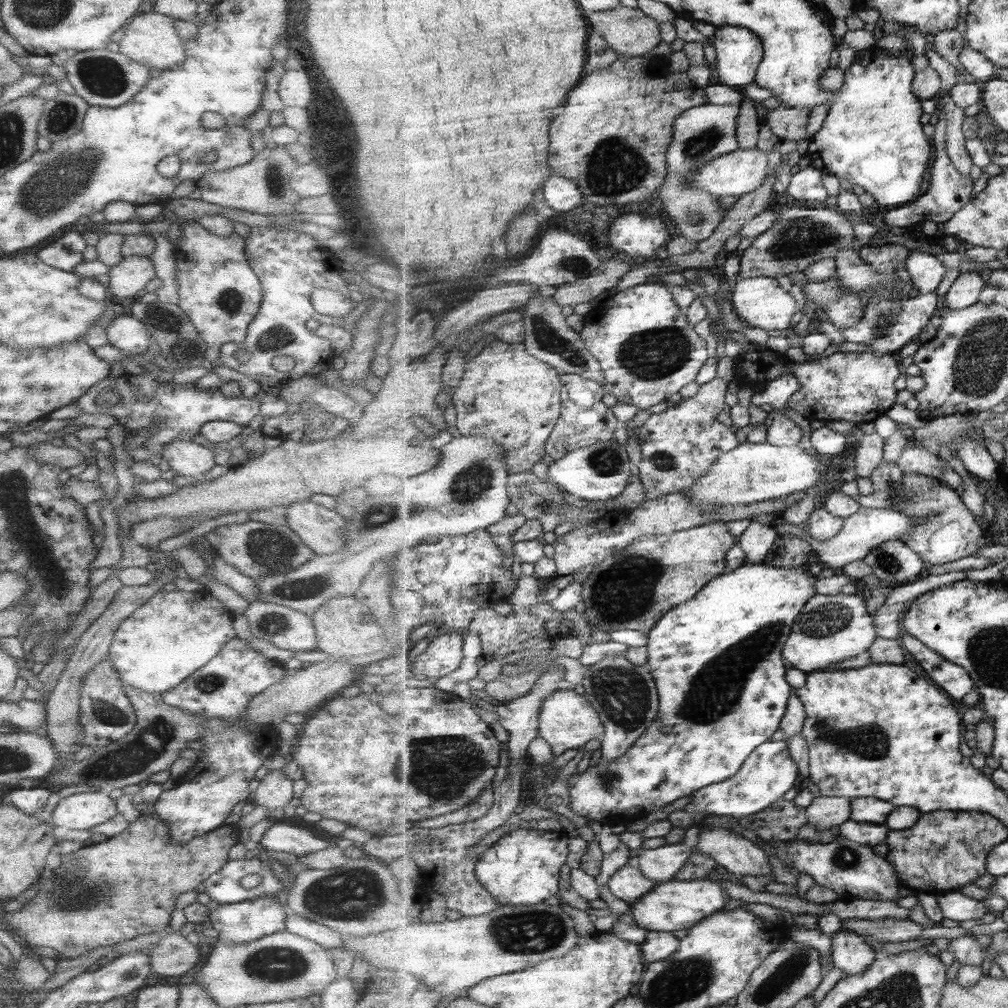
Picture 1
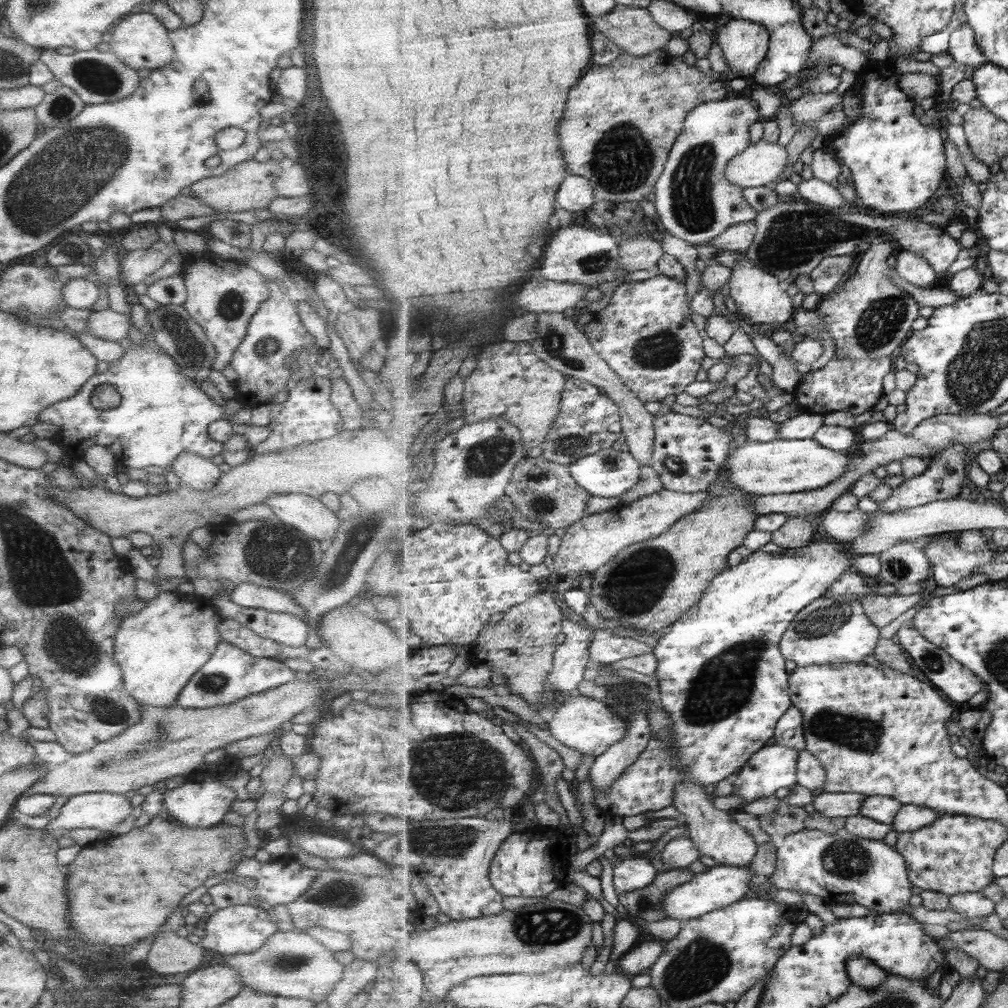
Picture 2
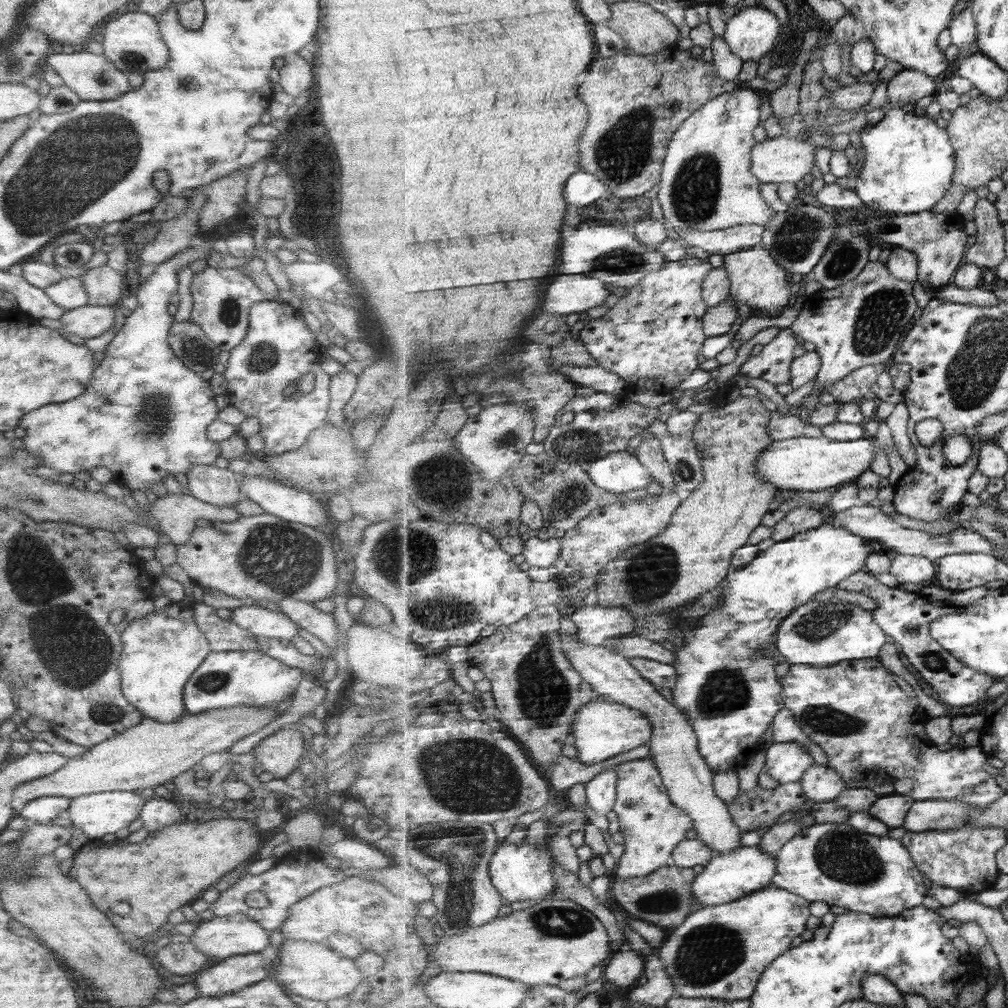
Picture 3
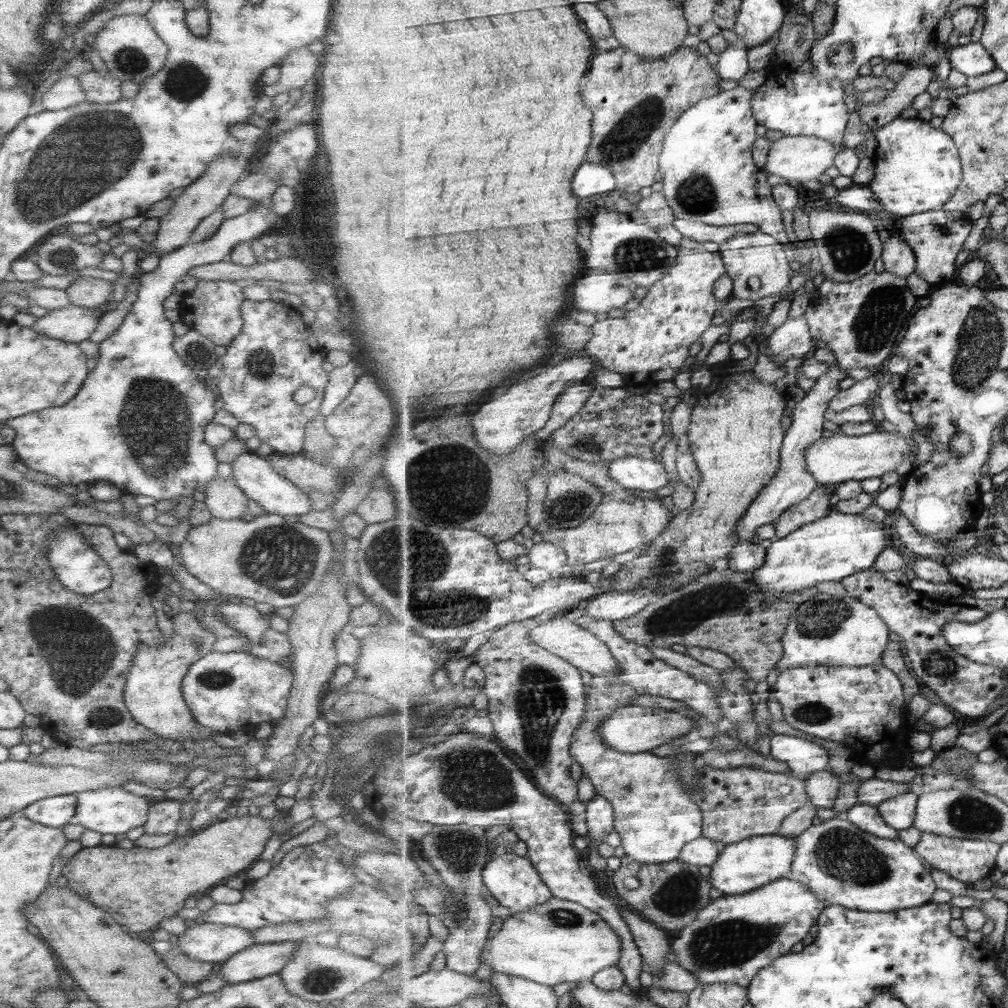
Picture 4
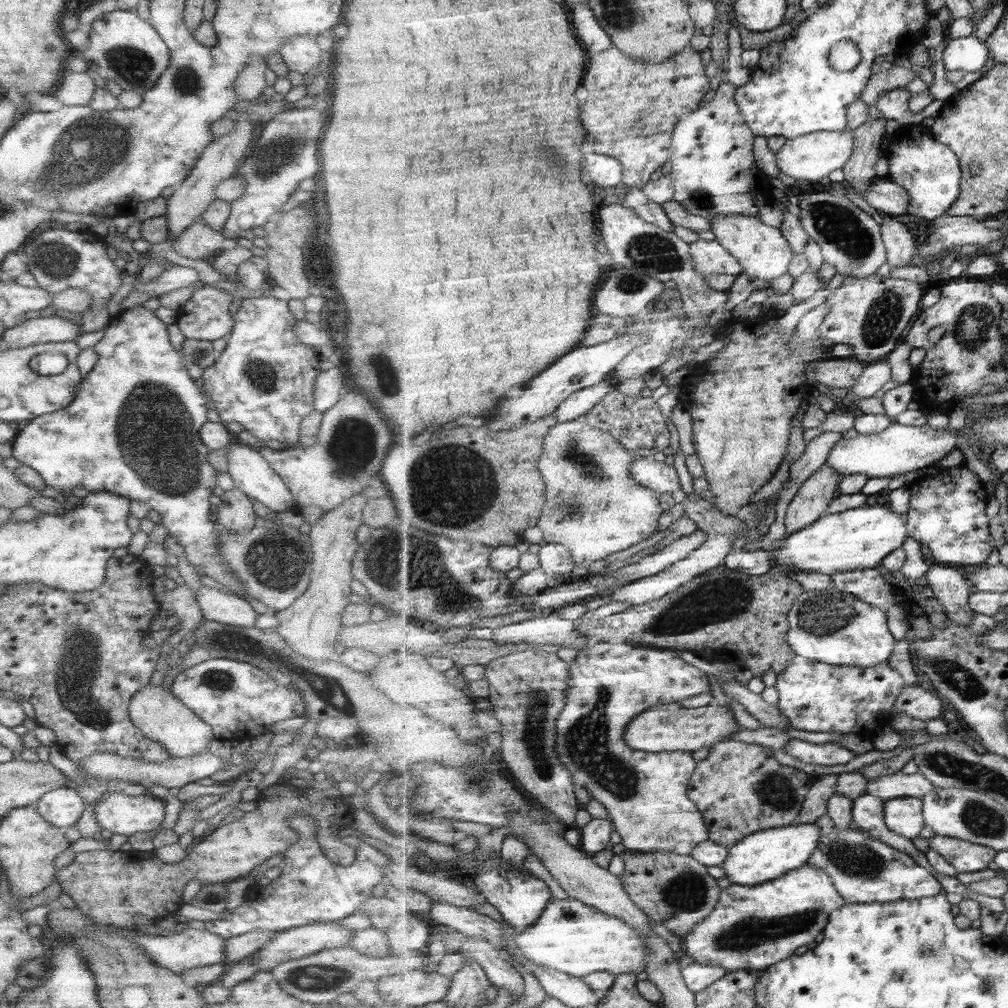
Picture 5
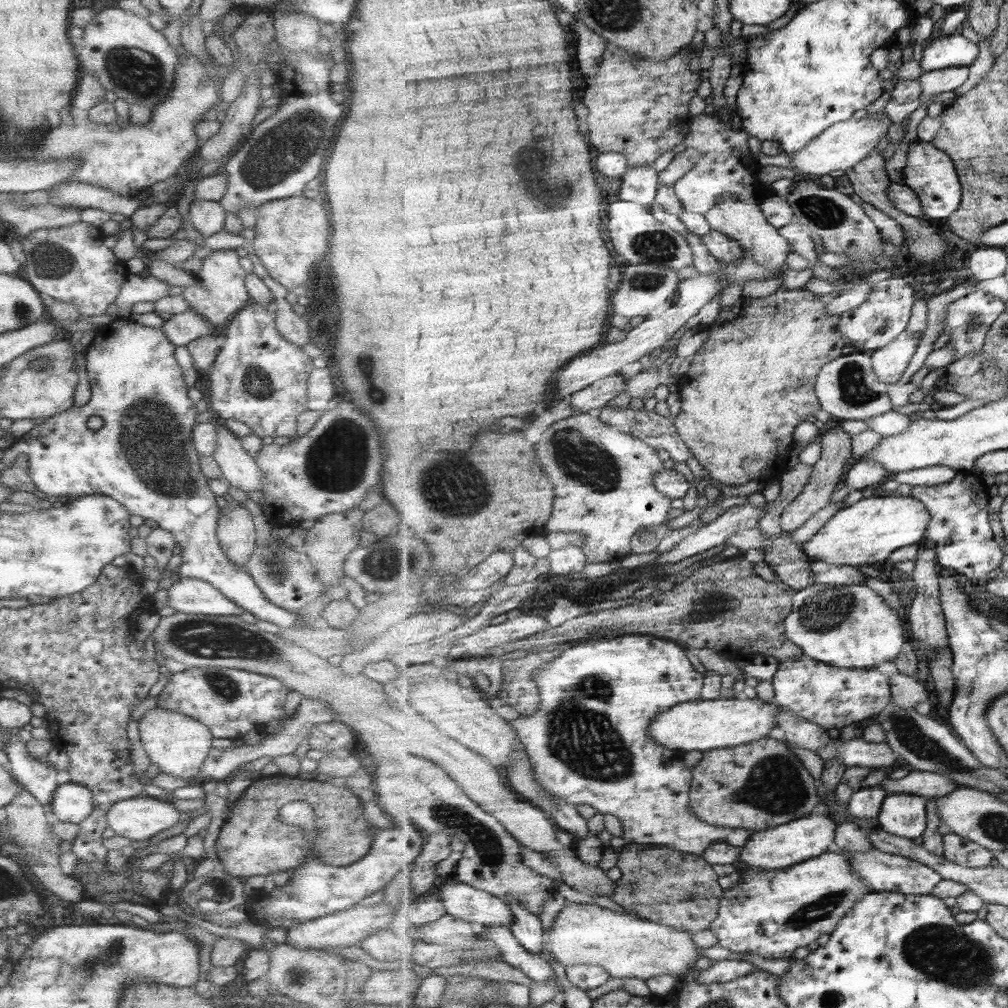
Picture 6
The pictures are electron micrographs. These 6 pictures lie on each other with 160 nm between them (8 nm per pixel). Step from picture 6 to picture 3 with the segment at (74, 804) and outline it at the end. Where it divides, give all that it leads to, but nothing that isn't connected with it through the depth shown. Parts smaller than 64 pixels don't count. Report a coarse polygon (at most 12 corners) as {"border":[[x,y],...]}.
{"border":[[42,797],[17,812],[28,824],[48,825],[69,799]]}

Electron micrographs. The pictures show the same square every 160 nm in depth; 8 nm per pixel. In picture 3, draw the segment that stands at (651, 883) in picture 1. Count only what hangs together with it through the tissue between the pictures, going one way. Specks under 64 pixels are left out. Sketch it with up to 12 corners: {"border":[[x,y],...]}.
{"border":[[653,759],[616,767],[616,878],[675,865],[694,830]]}

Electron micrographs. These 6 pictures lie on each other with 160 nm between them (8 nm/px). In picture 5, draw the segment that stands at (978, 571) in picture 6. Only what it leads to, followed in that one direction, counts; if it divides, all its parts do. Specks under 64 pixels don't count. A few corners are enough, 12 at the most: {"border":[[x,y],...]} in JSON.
{"border":[[962,463],[912,482],[910,536],[935,562],[986,565],[989,495]]}

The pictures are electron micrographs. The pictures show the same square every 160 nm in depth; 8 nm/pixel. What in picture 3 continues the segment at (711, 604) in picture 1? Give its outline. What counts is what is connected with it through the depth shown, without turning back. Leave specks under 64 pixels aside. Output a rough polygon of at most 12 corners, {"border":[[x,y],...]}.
{"border":[[823,523],[730,571],[674,648],[673,702],[715,774],[785,707],[766,652],[796,608],[863,571]]}

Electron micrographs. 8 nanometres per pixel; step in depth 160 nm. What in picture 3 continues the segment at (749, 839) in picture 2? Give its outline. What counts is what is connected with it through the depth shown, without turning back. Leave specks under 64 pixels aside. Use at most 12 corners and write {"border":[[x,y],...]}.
{"border":[[561,635],[605,700],[647,714],[649,758],[715,855],[742,847],[688,716],[604,645]]}

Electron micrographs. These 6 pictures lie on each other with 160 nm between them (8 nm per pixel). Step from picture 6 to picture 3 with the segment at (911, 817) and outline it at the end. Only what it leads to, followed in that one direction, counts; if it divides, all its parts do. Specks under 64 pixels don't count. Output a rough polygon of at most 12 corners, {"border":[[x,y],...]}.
{"border":[[883,794],[869,812],[890,829],[904,826],[915,802]]}

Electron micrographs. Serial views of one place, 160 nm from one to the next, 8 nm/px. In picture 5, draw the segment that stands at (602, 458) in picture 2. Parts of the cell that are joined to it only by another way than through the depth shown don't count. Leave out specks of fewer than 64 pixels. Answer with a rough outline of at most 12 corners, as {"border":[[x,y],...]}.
{"border":[[639,458],[632,474],[658,493],[675,492],[681,478],[673,465]]}

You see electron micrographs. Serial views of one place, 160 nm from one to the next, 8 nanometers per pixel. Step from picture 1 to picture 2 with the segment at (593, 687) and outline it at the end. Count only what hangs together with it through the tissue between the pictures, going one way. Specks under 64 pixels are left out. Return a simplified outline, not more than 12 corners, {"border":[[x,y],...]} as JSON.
{"border":[[596,681],[606,705],[629,721],[621,742],[596,758],[590,776],[605,793],[650,745],[646,685]]}

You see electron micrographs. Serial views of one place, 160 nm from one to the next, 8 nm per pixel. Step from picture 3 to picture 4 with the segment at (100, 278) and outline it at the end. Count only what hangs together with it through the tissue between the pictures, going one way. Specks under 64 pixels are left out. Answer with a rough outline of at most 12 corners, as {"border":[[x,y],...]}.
{"border":[[77,277],[65,289],[69,305],[100,309],[112,294],[107,281]]}

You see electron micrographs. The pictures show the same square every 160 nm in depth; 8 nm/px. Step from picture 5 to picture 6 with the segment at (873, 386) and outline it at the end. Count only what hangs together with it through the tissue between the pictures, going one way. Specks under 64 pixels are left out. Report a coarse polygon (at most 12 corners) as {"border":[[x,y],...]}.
{"border":[[907,328],[872,353],[880,379],[899,384],[919,349]]}

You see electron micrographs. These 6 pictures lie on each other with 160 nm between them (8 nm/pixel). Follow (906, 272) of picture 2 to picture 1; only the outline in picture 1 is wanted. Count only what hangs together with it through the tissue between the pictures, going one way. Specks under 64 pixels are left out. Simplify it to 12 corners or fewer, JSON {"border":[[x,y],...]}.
{"border":[[913,249],[904,262],[919,294],[936,292],[947,275],[943,262]]}

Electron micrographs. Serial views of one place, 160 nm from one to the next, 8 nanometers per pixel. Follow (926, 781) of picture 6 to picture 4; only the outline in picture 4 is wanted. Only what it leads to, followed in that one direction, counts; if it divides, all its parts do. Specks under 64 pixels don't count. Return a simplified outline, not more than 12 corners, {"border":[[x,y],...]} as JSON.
{"border":[[871,777],[860,784],[859,803],[878,807],[911,793],[909,782]]}

